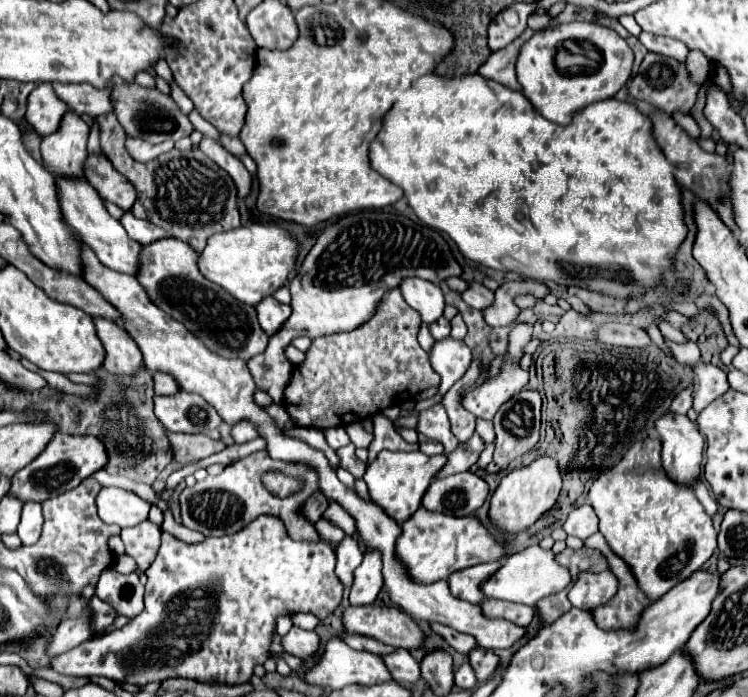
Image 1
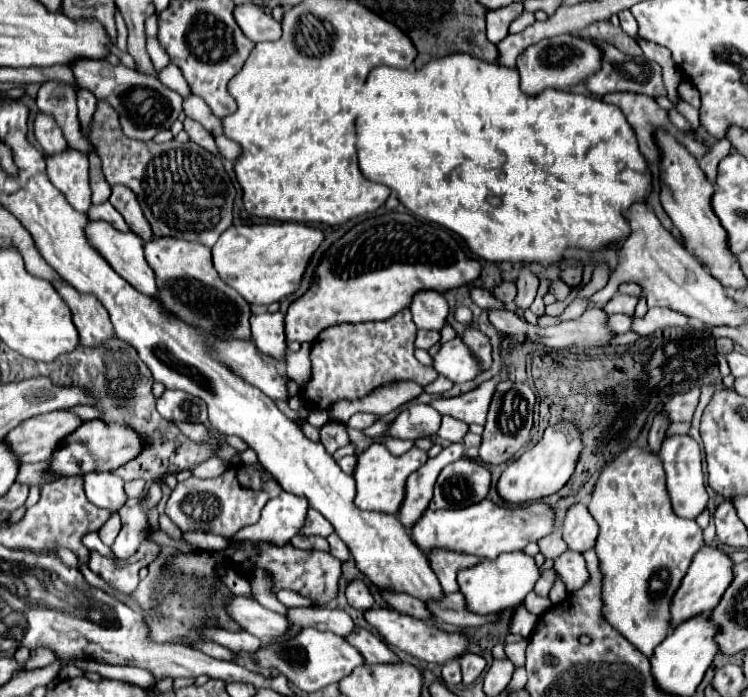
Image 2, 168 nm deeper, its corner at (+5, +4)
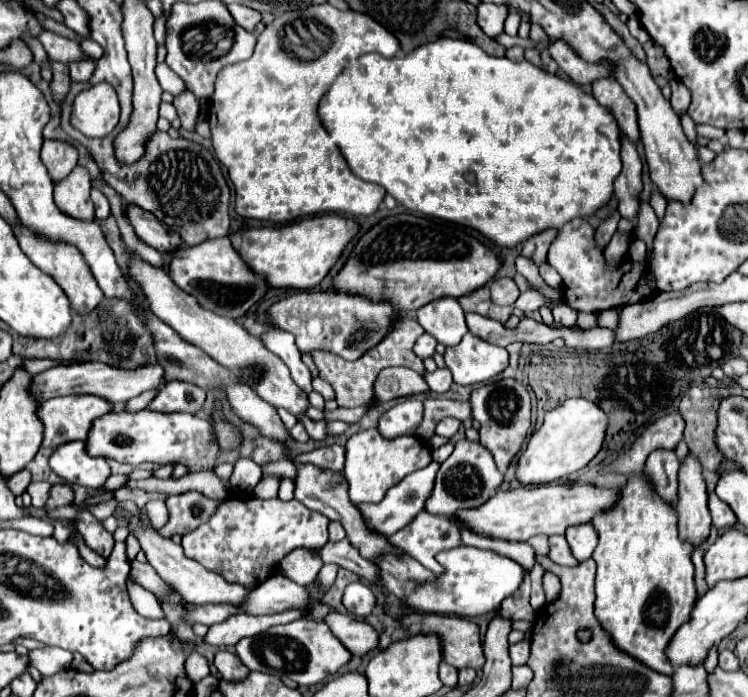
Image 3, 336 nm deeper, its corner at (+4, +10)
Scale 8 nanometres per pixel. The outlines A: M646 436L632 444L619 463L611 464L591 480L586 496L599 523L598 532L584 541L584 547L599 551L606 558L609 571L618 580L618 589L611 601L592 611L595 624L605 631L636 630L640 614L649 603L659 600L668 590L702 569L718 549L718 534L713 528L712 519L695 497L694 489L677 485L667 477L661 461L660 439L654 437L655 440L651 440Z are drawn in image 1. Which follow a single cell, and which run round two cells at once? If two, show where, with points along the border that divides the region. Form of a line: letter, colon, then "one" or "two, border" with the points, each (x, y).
A: two, border (598, 532), (602, 535), (610, 549), (630, 569), (636, 585), (650, 602)

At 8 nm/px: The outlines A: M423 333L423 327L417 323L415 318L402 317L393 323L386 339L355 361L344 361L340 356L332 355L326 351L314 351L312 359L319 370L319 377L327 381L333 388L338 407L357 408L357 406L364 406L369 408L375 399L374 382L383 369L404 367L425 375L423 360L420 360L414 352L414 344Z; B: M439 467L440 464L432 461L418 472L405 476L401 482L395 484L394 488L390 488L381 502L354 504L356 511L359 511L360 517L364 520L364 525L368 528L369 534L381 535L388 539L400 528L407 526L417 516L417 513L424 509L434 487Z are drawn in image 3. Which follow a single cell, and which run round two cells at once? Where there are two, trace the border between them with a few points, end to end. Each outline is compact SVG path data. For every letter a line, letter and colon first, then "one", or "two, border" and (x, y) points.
A: one
B: one

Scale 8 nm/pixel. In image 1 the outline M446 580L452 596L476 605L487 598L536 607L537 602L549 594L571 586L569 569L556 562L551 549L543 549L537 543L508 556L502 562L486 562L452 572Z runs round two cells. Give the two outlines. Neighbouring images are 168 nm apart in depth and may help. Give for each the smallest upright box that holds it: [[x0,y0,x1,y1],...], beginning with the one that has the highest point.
[[480,543,571,607],[446,561,500,605]]

